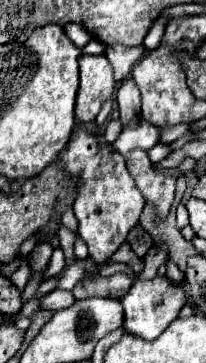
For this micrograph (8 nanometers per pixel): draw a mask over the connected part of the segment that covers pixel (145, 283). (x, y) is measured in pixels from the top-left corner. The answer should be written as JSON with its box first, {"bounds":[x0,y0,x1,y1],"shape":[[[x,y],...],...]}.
{"bounds":[120,275,186,341],"shape":[[[156,275],[154,279],[136,279],[130,291],[120,301],[124,307],[124,329],[132,335],[144,337],[146,341],[152,341],[162,335],[164,329],[178,317],[180,309],[186,303],[186,293],[166,275]]]}

